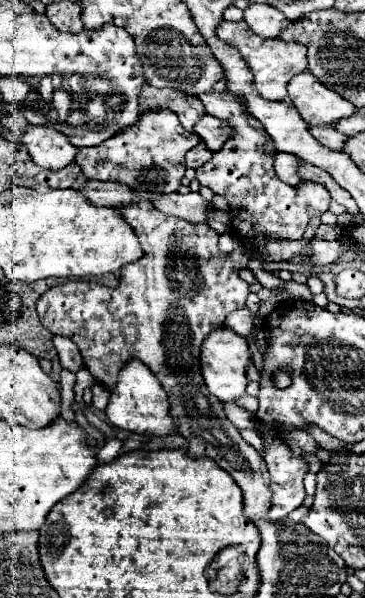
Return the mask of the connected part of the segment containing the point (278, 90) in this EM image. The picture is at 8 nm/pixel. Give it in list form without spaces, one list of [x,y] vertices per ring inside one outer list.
[[[244,20],[240,22],[222,22],[218,26],[218,38],[222,38],[224,42],[228,42],[230,46],[234,46],[236,50],[240,50],[240,54],[244,56],[244,60],[248,62],[252,74],[254,74],[254,86],[258,88],[258,92],[266,98],[266,100],[284,100],[288,96],[288,82],[292,76],[306,72],[308,70],[308,62],[306,62],[306,46],[296,44],[296,42],[284,42],[280,38],[274,40],[266,40],[260,38],[258,34],[254,34],[250,30],[250,26],[246,26]]]

